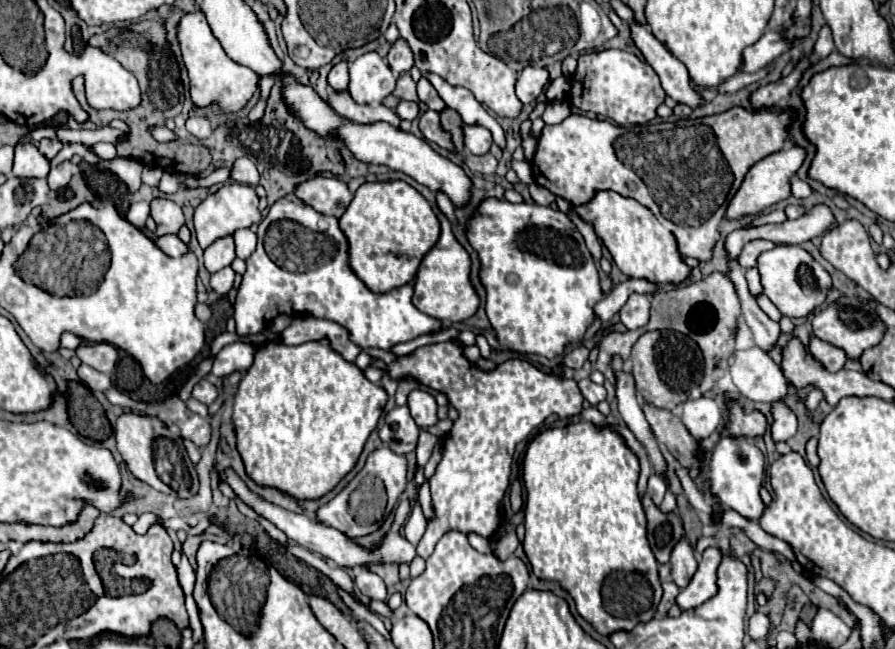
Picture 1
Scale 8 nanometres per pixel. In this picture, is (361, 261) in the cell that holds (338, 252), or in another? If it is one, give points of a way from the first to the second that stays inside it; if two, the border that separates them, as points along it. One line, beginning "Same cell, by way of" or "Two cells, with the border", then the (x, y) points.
Two cells, with the border (339, 218), (340, 227), (348, 238), (351, 270), (354, 270), (355, 274), (366, 284), (366, 287), (374, 291), (374, 293), (386, 293)

